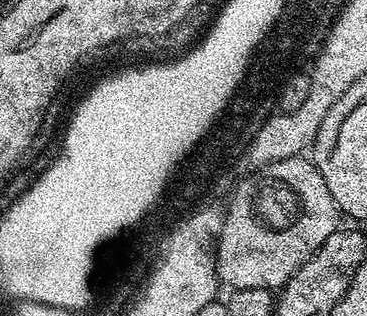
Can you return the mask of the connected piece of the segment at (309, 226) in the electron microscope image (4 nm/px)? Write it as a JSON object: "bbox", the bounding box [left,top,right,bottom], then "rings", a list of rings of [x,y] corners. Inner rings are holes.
{"bbox":[215,157,339,291],"rings":[[[305,157],[276,159],[264,169],[253,173],[250,179],[243,180],[234,189],[233,196],[228,196],[215,256],[218,280],[224,286],[226,283],[233,291],[273,291],[284,287],[285,282],[321,248],[323,241],[339,230],[337,219],[337,203],[331,197],[331,189],[327,189],[327,181],[323,181],[316,165]]]}

